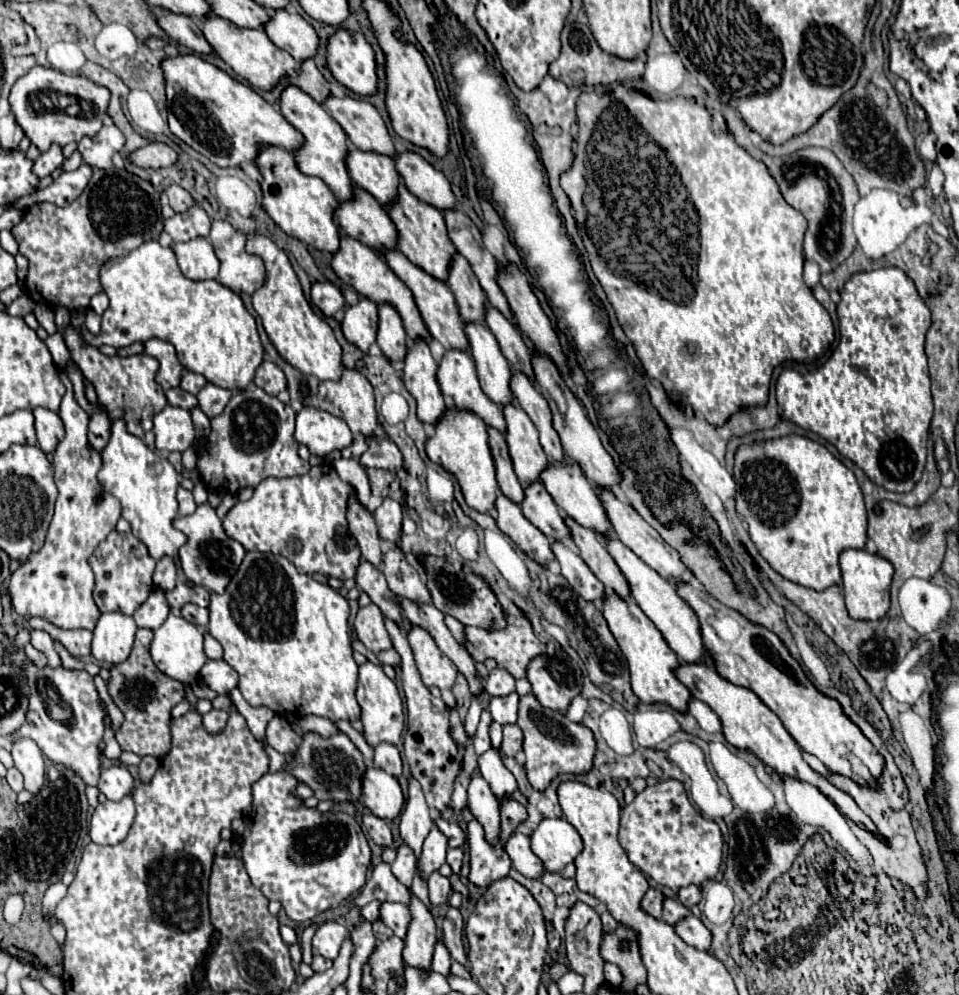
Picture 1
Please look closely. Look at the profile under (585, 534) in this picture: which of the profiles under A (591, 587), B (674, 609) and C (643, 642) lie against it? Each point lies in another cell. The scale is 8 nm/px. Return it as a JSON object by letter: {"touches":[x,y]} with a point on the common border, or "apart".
{"A":{"touches":[587,566]},"B":{"touches":[617,566]},"C":{"touches":[618,593]}}

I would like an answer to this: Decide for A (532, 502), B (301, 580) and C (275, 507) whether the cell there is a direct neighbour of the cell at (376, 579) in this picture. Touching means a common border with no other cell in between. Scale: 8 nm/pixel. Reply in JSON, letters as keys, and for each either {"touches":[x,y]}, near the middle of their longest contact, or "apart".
{"A":"apart","B":"apart","C":{"touches":[356,569]}}

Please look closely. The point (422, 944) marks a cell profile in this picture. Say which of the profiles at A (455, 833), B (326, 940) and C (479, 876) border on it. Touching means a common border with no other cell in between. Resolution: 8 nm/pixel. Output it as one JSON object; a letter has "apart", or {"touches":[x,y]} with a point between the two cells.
{"A":"apart","B":"apart","C":"apart"}

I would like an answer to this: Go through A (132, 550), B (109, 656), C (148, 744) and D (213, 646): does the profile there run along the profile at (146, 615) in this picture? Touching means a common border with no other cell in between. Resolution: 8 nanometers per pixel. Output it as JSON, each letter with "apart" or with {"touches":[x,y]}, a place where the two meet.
{"A":{"touches":[143,602]},"B":{"touches":[135,622]},"C":{"touches":[146,627]},"D":"apart"}

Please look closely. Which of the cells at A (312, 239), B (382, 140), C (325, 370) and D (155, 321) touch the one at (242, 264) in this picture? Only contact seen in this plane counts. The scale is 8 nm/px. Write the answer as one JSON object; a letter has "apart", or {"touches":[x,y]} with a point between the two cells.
{"A":"apart","B":"apart","C":{"touches":[261,259]},"D":{"touches":[227,286]}}

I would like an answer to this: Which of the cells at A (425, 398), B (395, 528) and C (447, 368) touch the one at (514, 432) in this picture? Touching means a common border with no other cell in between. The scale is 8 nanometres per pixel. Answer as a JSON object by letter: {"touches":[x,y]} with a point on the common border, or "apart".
{"A":"apart","B":"apart","C":{"touches":[504,420]}}

